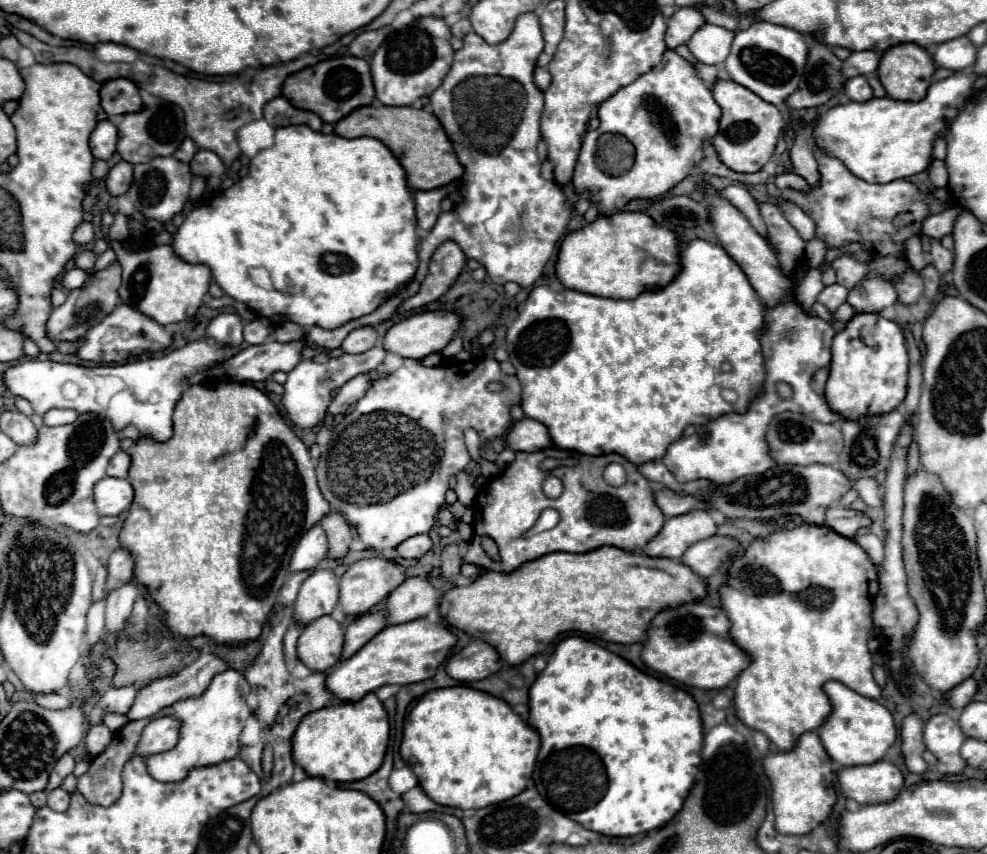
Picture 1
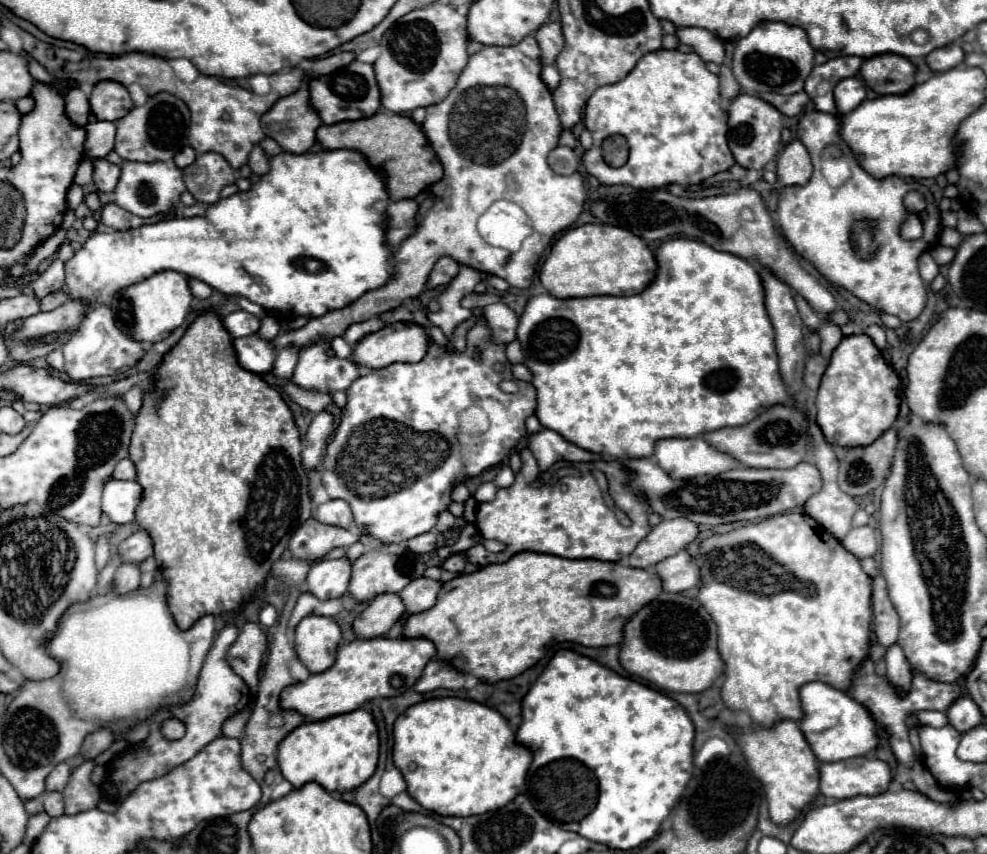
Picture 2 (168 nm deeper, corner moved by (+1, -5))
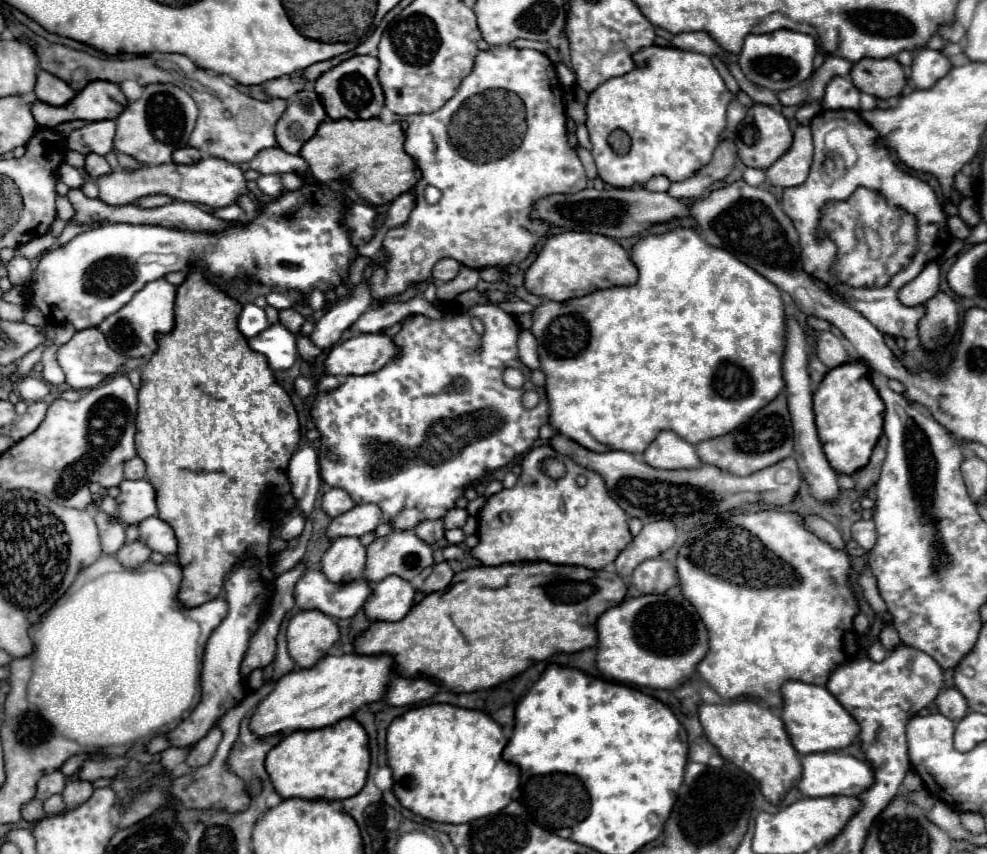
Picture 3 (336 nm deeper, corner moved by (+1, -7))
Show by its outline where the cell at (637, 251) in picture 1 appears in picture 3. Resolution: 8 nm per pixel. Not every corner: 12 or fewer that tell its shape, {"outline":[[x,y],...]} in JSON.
{"outline":[[592,232],[548,236],[524,272],[564,302],[634,284],[628,252]]}

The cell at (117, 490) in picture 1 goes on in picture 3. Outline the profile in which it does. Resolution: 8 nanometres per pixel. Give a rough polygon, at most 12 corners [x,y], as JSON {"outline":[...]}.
{"outline":[[122,480],[118,518],[138,524],[158,512],[148,480]]}

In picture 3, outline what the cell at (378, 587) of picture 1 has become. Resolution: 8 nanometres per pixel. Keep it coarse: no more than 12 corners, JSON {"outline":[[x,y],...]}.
{"outline":[[392,530],[368,546],[364,578],[412,580],[434,564],[414,530]]}

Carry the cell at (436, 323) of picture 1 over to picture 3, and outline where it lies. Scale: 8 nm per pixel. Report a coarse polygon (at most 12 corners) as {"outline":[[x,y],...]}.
{"outline":[[360,334],[330,348],[328,374],[370,374],[388,364],[386,334]]}

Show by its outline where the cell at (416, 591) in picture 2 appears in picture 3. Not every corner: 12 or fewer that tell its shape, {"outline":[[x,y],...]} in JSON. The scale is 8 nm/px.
{"outline":[[448,562],[434,566],[432,574],[424,580],[426,594],[446,590],[452,582]]}

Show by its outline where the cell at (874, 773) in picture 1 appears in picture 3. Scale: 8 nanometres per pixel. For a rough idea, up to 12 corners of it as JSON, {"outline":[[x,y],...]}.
{"outline":[[842,752],[802,756],[804,796],[858,796],[870,764]]}

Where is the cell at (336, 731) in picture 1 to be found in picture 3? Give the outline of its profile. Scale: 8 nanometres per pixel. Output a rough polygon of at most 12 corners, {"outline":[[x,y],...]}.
{"outline":[[354,718],[296,730],[266,756],[282,798],[344,800],[366,782]]}

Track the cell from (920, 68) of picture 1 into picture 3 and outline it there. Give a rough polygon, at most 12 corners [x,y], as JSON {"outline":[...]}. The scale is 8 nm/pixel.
{"outline":[[862,58],[850,78],[860,92],[882,100],[906,86],[894,58]]}

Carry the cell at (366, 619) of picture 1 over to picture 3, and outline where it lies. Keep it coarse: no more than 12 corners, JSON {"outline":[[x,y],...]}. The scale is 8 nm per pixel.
{"outline":[[400,576],[374,586],[364,610],[370,620],[402,620],[416,588]]}

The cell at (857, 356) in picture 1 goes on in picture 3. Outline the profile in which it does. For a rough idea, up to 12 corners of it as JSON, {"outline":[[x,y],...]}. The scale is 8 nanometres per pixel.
{"outline":[[866,362],[826,374],[814,392],[822,450],[834,472],[868,464],[882,400]]}

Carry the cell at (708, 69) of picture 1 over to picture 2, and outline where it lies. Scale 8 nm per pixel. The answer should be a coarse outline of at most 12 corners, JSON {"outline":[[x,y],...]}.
{"outline":[[722,64],[720,96],[732,100],[740,94],[730,68]]}

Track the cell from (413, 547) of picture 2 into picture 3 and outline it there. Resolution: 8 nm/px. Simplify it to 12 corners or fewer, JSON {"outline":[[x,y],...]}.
{"outline":[[422,520],[414,532],[434,544],[444,536],[442,520]]}

